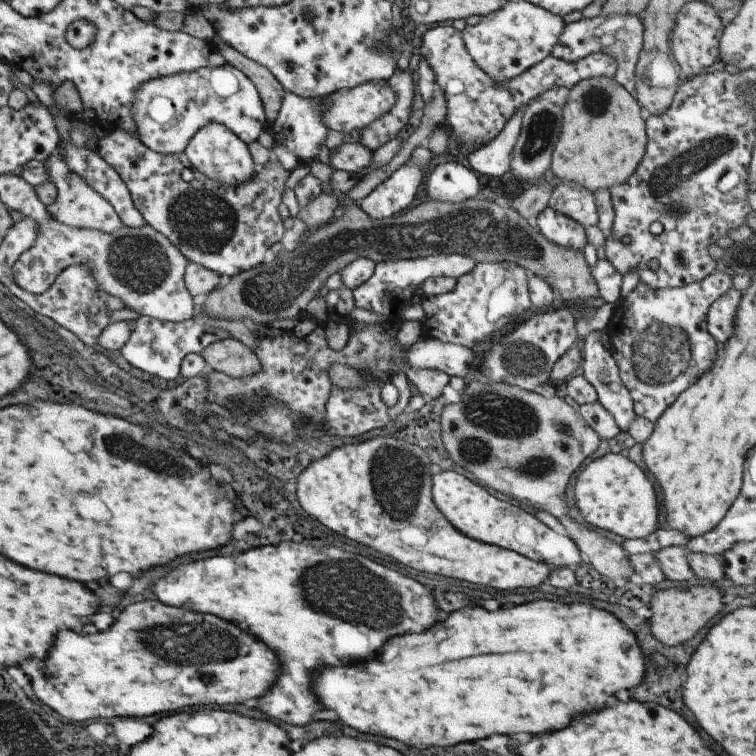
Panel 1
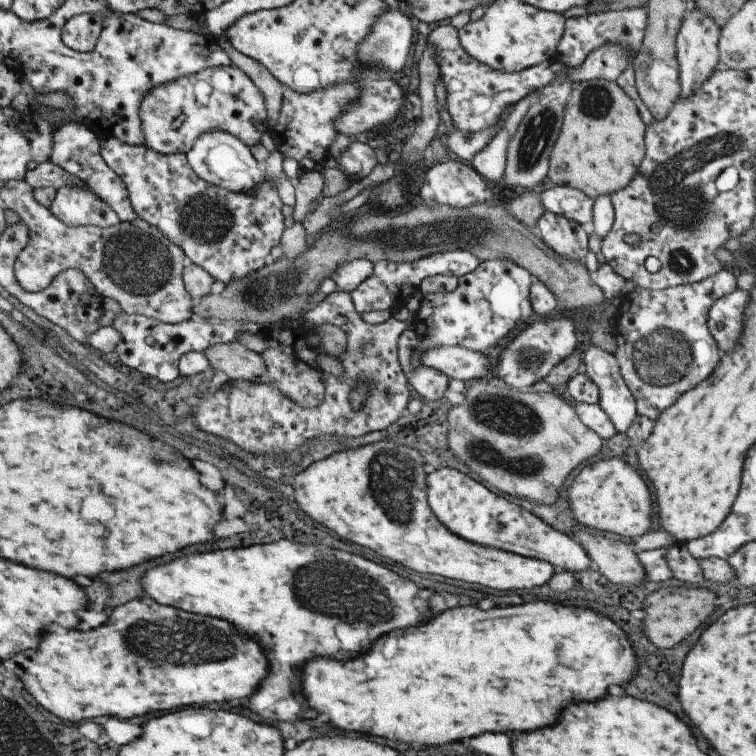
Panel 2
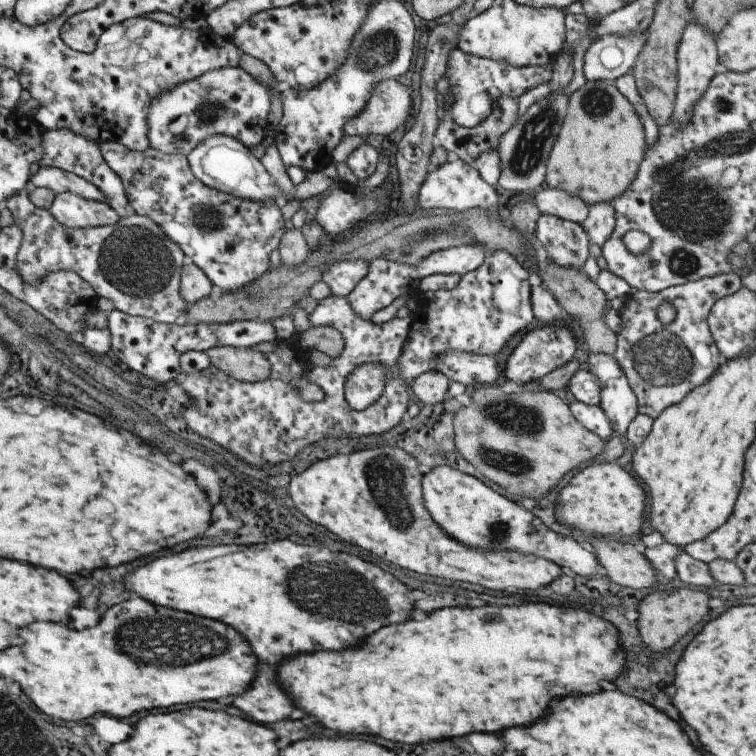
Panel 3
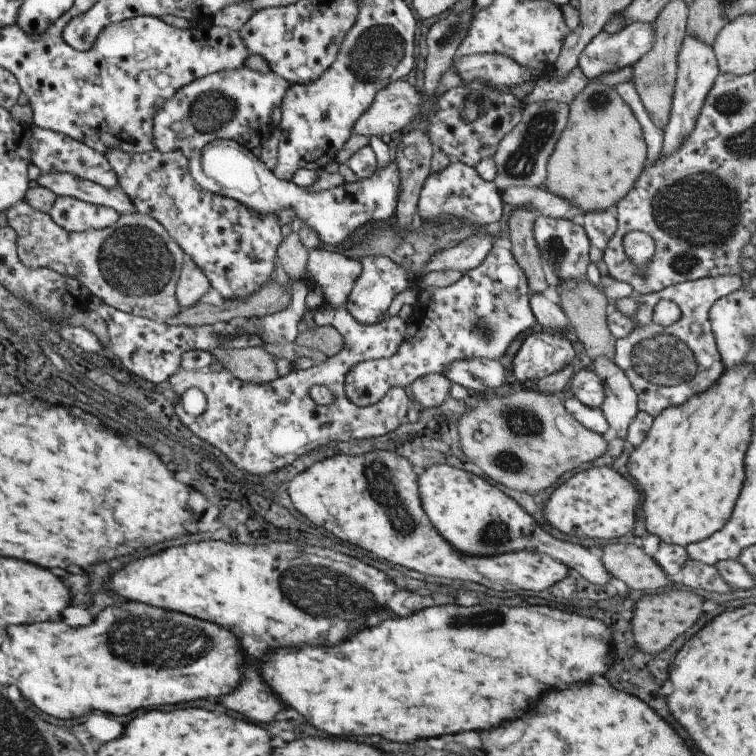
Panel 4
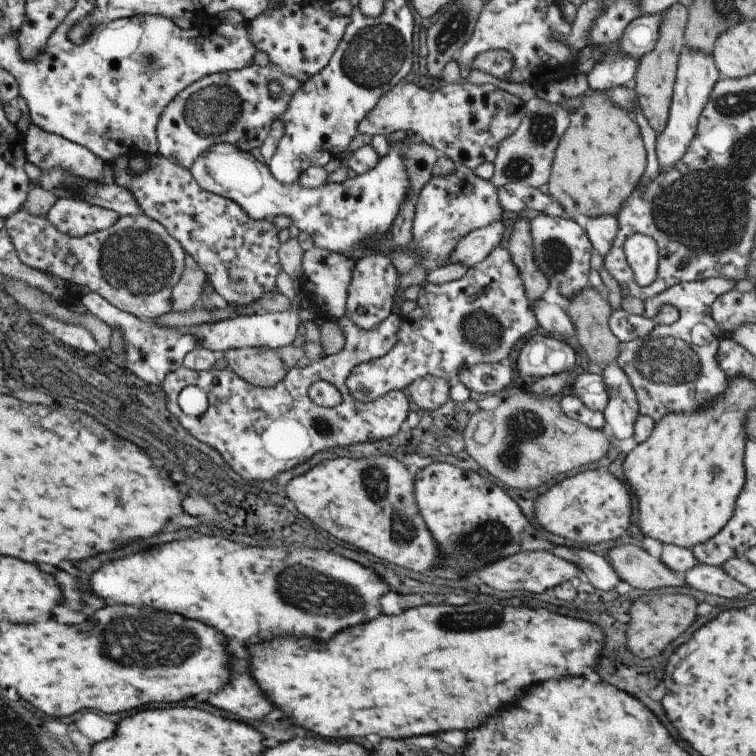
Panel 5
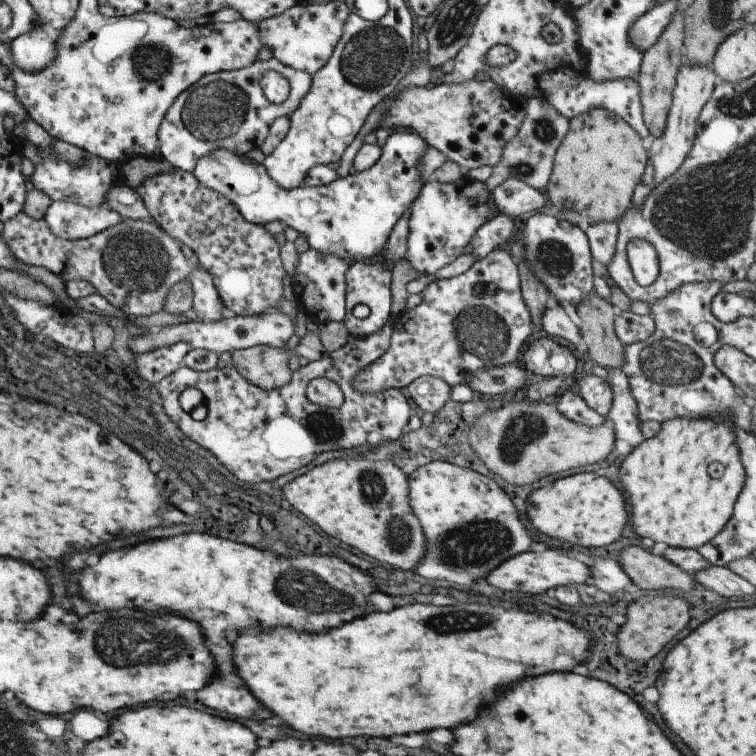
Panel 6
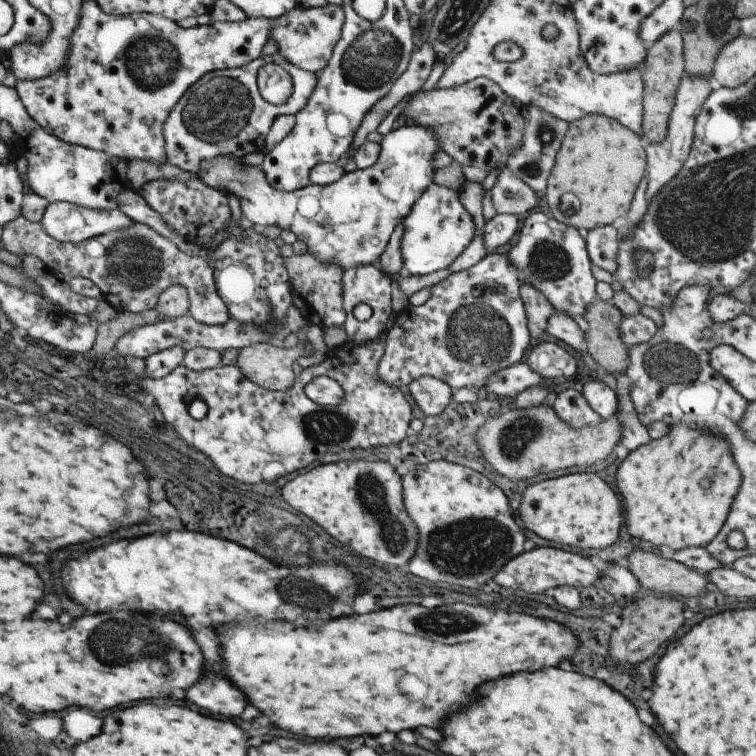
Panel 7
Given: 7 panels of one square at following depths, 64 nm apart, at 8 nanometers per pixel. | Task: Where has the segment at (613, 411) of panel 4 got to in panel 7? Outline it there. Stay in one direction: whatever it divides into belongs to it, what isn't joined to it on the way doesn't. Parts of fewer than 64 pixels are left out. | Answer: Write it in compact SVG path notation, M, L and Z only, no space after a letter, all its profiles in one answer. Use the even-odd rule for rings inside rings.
M619 390L619 404L617 404L617 414L619 414L619 420L621 420L621 426L623 426L623 432L621 432L621 444L633 452L645 444L649 444L653 438L649 436L649 430L645 424L641 424L637 420L637 412L635 412L635 406L631 402L631 396L629 392L623 392Z

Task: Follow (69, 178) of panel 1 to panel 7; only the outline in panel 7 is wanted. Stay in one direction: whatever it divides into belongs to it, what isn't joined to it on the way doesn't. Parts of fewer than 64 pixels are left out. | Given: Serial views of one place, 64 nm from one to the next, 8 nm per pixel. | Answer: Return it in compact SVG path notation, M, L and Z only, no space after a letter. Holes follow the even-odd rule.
M53 202L43 212L43 230L61 244L79 244L109 232L125 230L133 220L117 210L89 210L69 202Z

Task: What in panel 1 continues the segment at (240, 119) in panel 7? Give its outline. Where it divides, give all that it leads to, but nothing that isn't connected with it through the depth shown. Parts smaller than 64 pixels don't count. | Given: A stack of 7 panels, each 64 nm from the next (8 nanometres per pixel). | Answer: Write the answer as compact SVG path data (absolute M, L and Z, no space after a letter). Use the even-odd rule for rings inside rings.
M231 64L219 68L199 68L197 72L173 74L145 82L135 94L133 120L139 142L165 156L183 154L195 132L207 124L223 124L249 146L251 142L257 142L257 136L265 130L263 126L267 122L257 88Z

